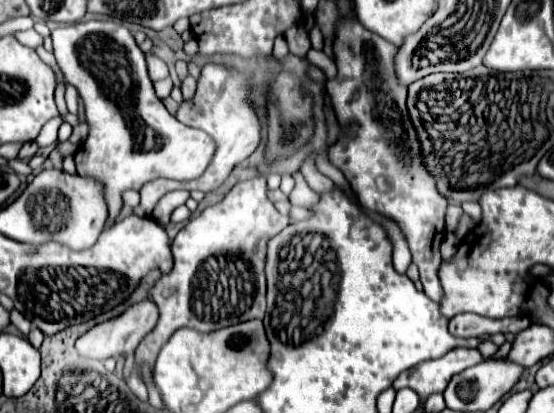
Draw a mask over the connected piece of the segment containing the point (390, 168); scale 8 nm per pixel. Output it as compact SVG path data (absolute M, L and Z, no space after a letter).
M341 18L337 26L337 78L327 82L326 93L331 96L341 130L347 132L347 124L355 120L359 122L359 132L349 140L341 134L341 140L329 148L329 160L343 172L365 208L391 218L401 228L409 242L413 262L419 266L423 292L439 302L443 300L443 288L439 282L439 244L445 232L447 200L437 192L435 180L431 180L421 162L417 134L405 106L407 88L397 84L393 70L397 48L375 32L365 30L357 20Z

